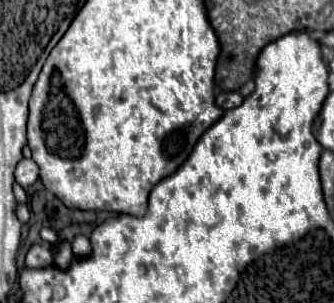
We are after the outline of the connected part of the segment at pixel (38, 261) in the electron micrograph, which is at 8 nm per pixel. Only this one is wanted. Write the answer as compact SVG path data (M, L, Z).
M31 244L27 256L25 256L25 266L27 268L47 268L53 264L53 254L49 246L45 244Z

